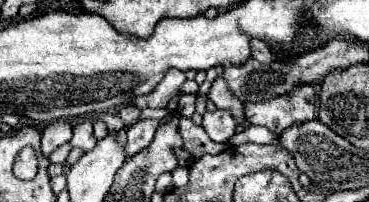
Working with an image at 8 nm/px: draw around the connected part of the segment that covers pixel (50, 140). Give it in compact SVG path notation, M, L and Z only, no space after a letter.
M57 120L53 124L49 124L45 130L43 130L43 138L41 138L41 152L45 156L49 156L55 148L59 148L61 144L69 142L71 140L71 134L73 134L73 128L69 122L65 120Z

